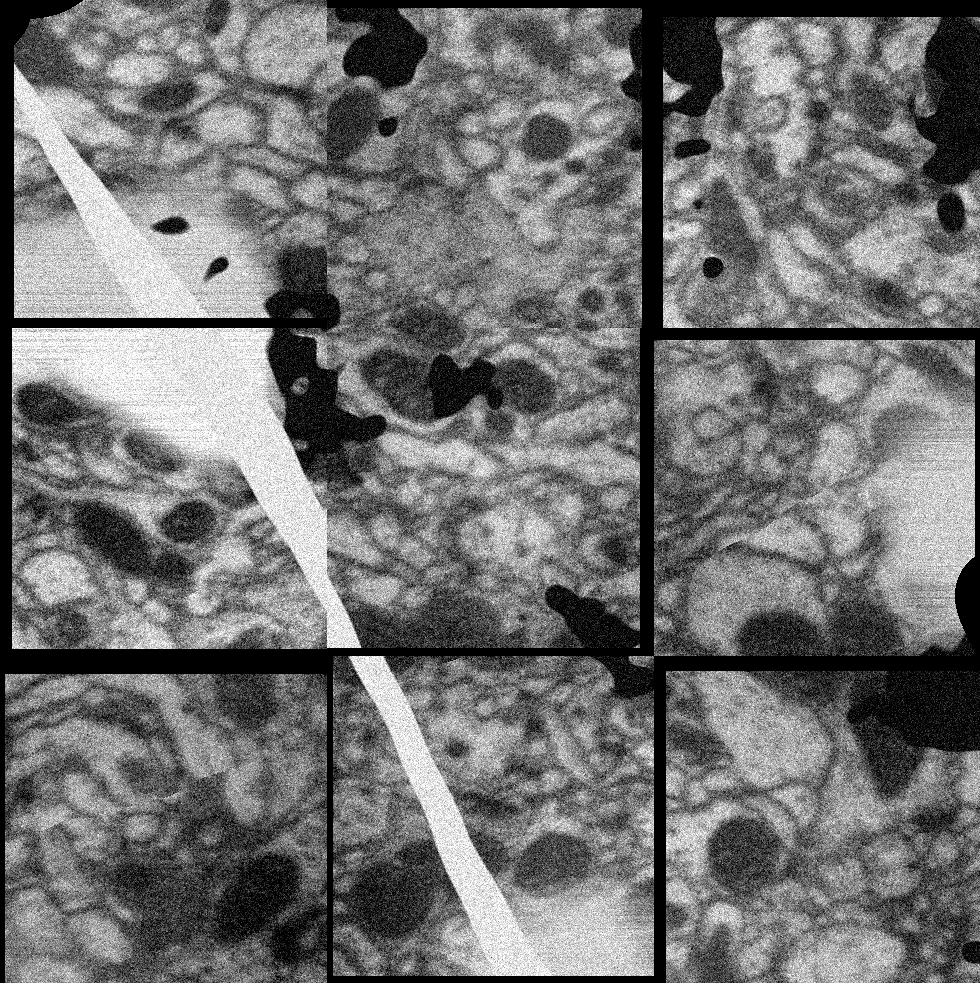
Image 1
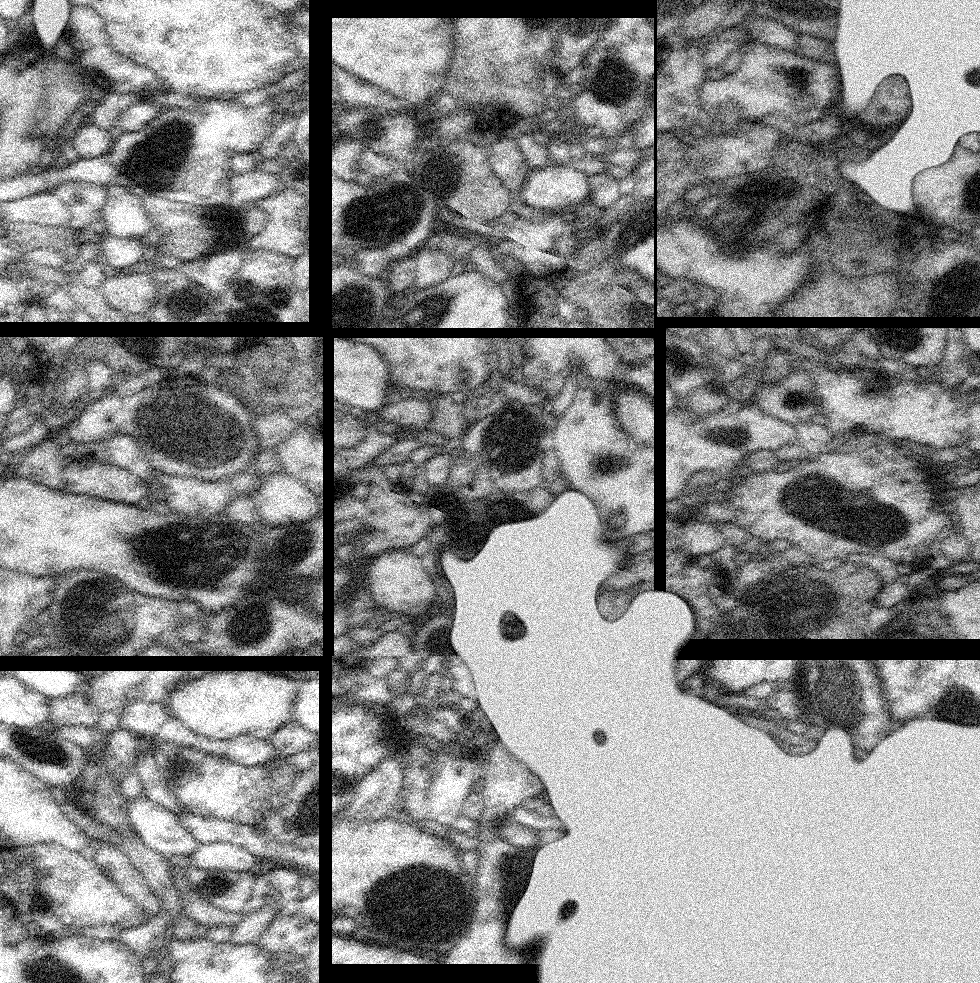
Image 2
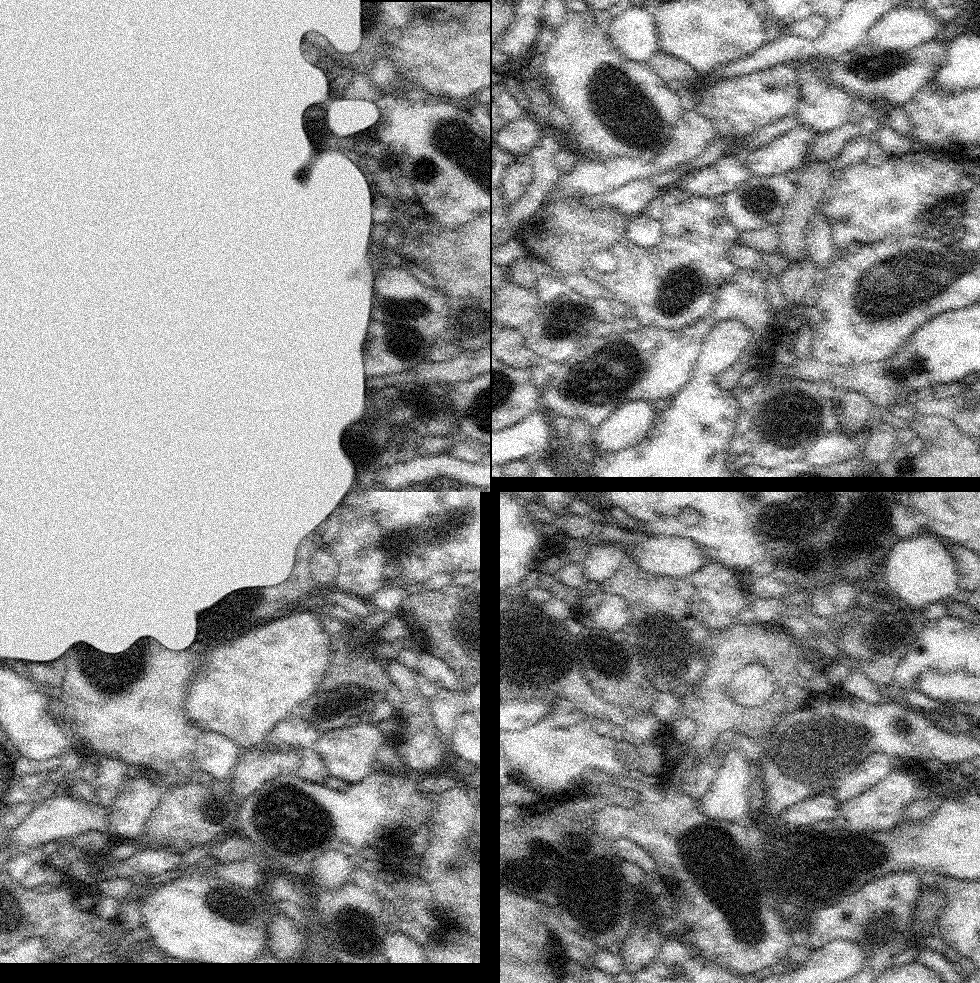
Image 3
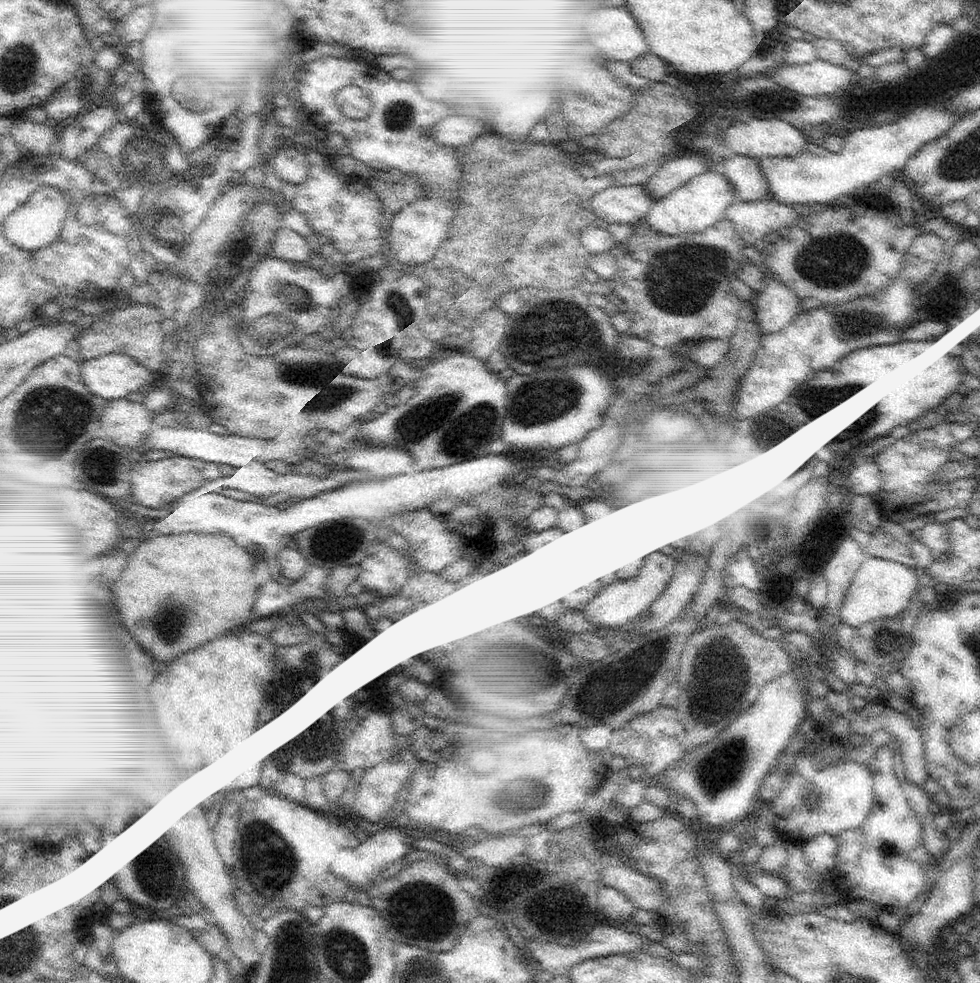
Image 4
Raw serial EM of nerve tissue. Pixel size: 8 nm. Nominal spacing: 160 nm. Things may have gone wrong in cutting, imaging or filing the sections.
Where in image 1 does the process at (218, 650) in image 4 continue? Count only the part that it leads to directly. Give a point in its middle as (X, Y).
(770, 738)

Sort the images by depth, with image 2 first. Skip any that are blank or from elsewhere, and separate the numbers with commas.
2, 3, 1, 4

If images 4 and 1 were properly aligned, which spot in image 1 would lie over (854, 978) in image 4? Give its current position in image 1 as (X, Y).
(96, 950)

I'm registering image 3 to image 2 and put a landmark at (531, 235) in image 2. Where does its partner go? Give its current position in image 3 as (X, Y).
(112, 859)

